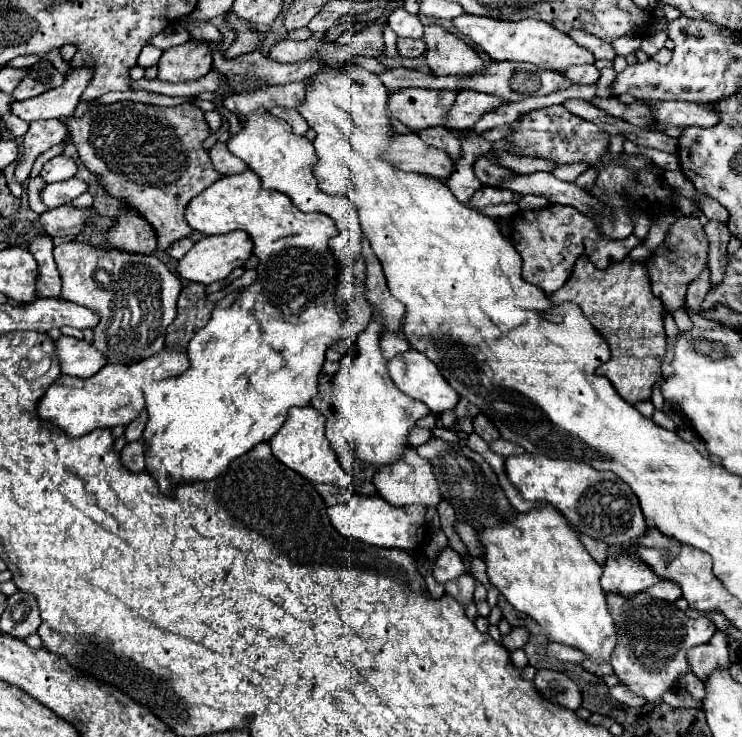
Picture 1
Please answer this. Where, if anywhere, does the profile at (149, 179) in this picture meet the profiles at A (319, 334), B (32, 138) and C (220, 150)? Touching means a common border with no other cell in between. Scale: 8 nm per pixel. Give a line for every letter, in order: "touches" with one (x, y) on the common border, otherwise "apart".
A: touches (194, 198)
B: touches (64, 125)
C: touches (213, 165)

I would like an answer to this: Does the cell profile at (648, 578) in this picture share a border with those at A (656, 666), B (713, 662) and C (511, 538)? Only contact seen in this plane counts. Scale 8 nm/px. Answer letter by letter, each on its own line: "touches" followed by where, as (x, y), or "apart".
A: touches (624, 594)
B: apart
C: touches (600, 580)

